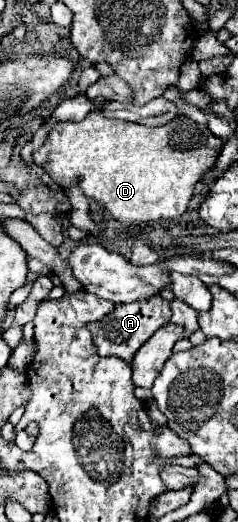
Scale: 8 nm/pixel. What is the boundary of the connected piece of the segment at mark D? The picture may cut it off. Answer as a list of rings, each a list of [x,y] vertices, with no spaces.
[[[94,109],[78,123],[56,125],[32,157],[60,187],[80,185],[88,199],[100,201],[106,213],[128,225],[180,217],[188,209],[196,183],[214,167],[222,147],[222,139],[214,137],[206,125],[184,115],[164,127],[146,127],[108,119]]]

